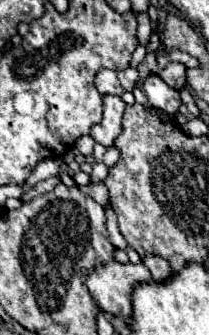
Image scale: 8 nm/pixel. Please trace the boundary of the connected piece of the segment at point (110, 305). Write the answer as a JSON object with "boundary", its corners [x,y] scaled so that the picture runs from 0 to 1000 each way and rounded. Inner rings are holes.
{"boundary":[[[560,776],[464,788],[416,824],[416,860],[455,907],[550,943],[627,943],[627,866],[665,842],[713,842],[722,818],[684,788],[579,788]]]}

